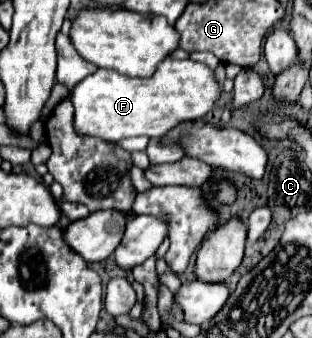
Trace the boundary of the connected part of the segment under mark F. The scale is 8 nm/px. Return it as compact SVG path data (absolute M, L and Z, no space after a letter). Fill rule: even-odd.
M166 58L160 64L160 70L156 70L156 74L150 78L130 78L130 76L118 74L116 70L96 70L94 74L84 78L70 90L70 98L76 110L76 116L74 116L76 132L84 136L104 138L108 142L118 142L130 136L150 136L150 138L164 136L166 132L170 132L174 126L182 122L202 120L216 106L220 94L222 94L222 86L218 84L214 70L210 70L202 62L174 60L174 58Z

